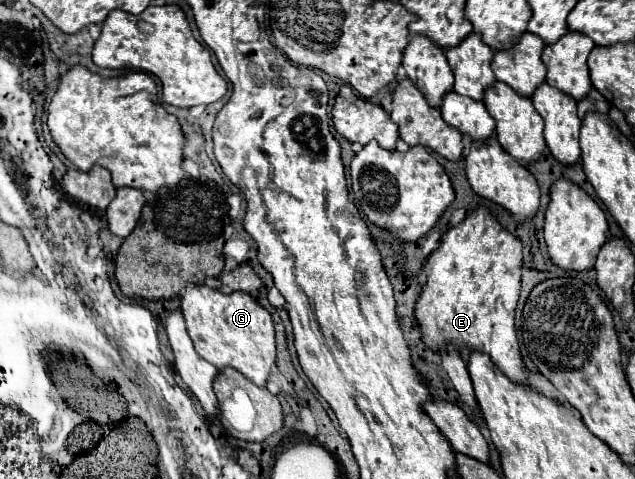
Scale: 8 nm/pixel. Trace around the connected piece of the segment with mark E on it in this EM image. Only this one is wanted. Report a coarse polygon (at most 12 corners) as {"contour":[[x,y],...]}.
{"contour":[[478,207],[426,259],[426,347],[526,385],[520,239]]}

